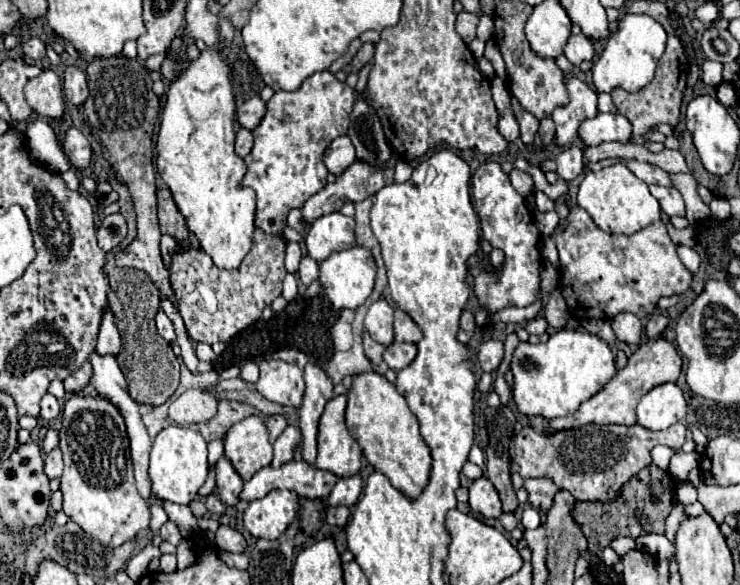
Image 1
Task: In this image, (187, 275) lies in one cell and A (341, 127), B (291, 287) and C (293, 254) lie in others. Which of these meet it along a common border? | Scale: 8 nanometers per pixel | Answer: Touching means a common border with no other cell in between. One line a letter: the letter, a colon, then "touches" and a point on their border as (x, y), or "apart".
A: touches (267, 234)
B: touches (282, 283)
C: touches (284, 257)

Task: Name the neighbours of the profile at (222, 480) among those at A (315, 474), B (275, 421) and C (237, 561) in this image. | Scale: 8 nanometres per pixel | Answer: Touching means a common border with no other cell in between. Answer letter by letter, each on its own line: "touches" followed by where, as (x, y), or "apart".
A: touches (241, 491)
B: apart
C: apart

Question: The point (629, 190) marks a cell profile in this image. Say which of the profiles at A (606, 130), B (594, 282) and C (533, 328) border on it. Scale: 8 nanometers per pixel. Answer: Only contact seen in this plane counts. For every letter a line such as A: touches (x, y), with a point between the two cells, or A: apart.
A: apart
B: touches (610, 232)
C: apart

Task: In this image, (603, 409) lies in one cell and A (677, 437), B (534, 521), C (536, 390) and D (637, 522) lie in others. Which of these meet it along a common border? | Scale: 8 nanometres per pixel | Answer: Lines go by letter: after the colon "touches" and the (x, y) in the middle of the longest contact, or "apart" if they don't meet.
A: touches (592, 422)
B: apart
C: touches (587, 399)
D: apart

